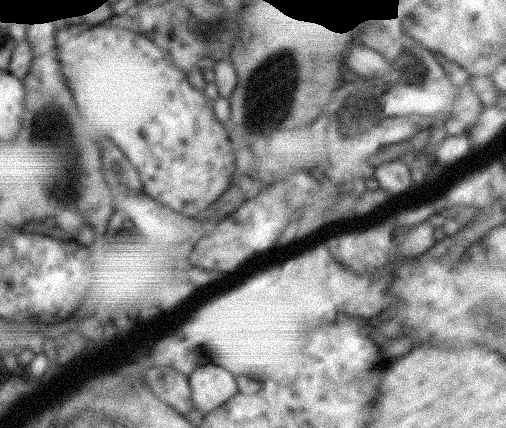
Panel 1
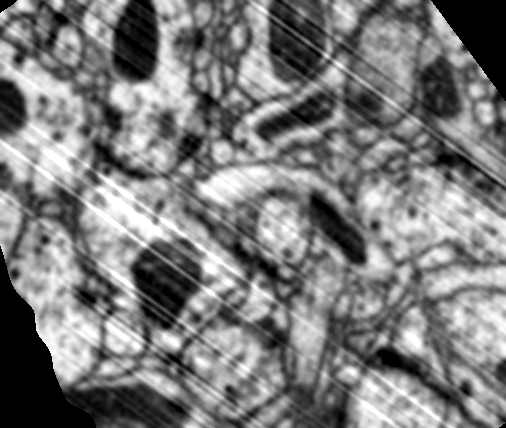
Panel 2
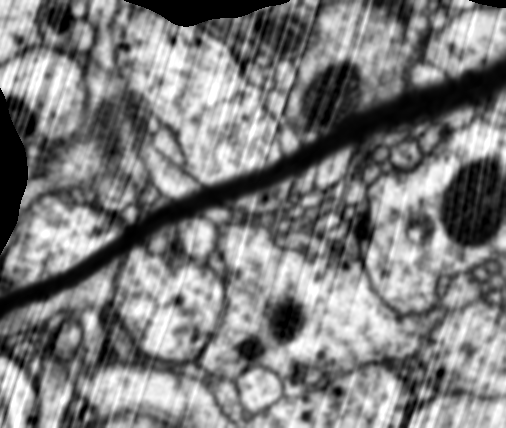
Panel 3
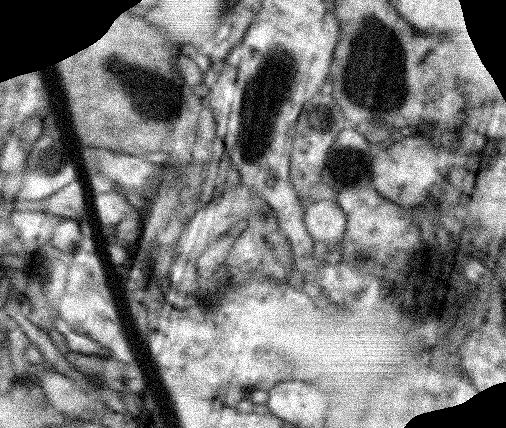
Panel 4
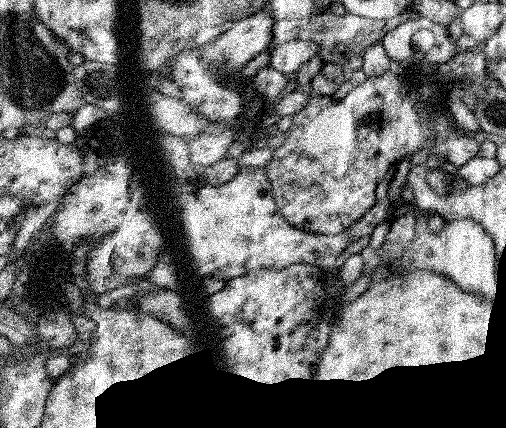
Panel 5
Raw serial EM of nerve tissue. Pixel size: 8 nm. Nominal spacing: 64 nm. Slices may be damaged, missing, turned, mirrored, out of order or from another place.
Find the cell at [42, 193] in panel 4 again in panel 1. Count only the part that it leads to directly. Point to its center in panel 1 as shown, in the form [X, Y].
[371, 115]

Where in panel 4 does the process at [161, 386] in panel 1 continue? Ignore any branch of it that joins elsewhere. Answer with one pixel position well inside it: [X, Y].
[281, 64]

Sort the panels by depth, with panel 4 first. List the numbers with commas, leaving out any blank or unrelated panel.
4, 5, 1, 3, 2

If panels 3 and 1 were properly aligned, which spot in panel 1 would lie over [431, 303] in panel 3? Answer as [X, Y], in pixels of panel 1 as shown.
[387, 254]

